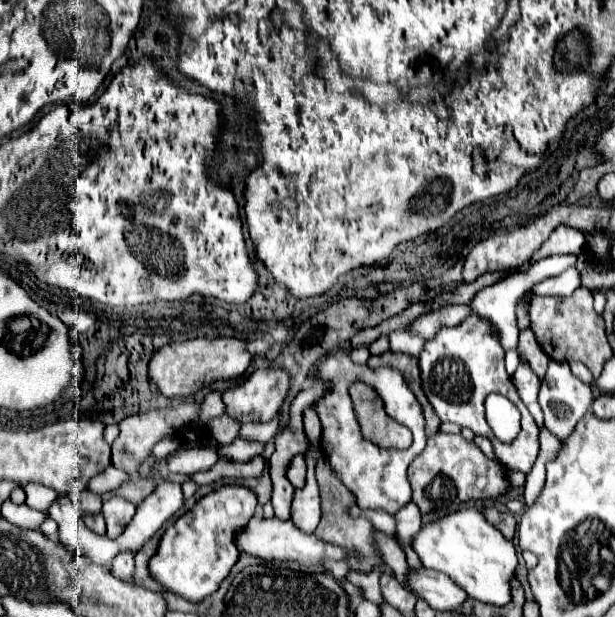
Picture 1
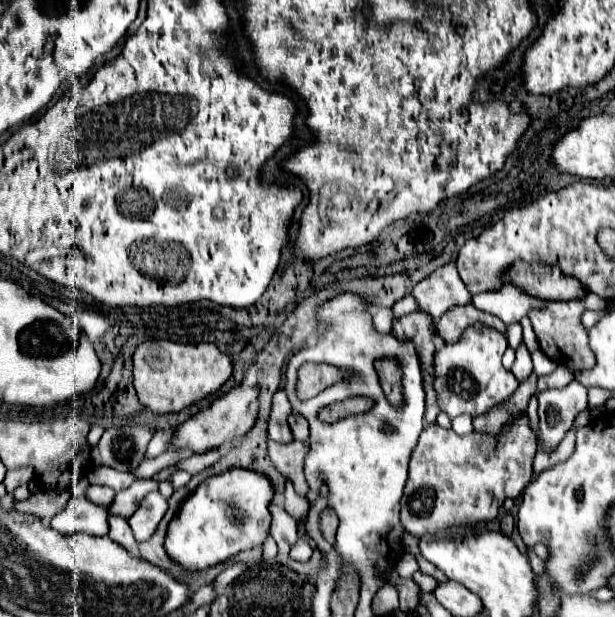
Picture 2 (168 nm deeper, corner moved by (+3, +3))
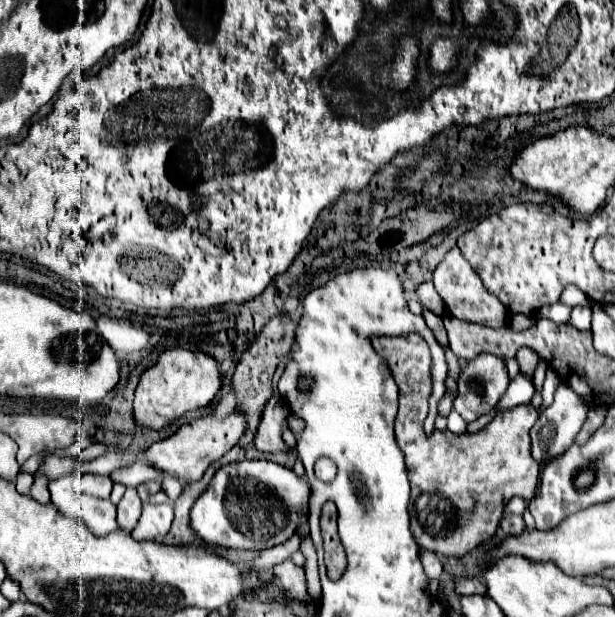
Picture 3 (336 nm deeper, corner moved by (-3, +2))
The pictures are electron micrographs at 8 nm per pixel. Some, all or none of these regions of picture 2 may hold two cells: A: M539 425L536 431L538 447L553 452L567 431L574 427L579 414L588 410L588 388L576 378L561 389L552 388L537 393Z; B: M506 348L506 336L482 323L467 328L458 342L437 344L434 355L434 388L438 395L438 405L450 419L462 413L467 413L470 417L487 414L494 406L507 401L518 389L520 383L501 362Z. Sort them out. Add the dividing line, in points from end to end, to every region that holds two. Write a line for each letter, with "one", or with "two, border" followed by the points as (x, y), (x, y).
A: one
B: one

